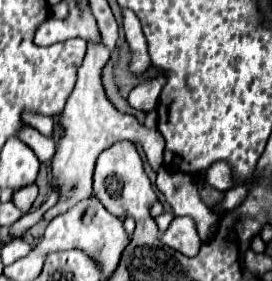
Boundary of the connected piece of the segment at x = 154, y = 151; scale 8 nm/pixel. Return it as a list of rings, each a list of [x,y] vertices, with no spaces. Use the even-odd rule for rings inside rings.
[[[87,43],[87,53],[83,57],[83,63],[77,69],[77,81],[75,89],[67,97],[65,109],[59,113],[59,125],[63,129],[61,139],[57,141],[57,151],[51,159],[51,187],[59,191],[59,201],[43,215],[45,221],[51,221],[53,217],[69,211],[73,205],[77,205],[83,199],[91,197],[91,177],[95,169],[95,161],[99,153],[107,147],[111,147],[117,141],[133,141],[141,143],[145,155],[151,159],[153,171],[159,171],[163,165],[163,147],[165,141],[157,129],[147,129],[137,123],[133,115],[119,113],[105,97],[103,85],[101,85],[101,67],[109,61],[109,49],[101,43]]]

